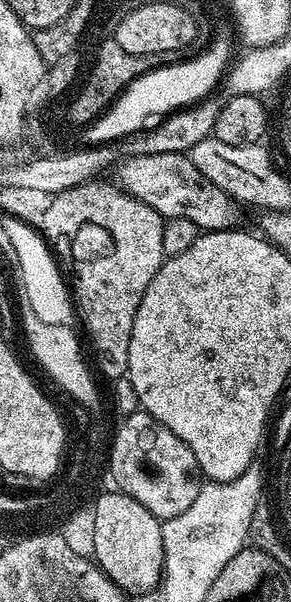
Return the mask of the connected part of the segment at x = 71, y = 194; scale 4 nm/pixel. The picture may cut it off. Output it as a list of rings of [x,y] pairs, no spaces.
[[[98,183],[78,185],[64,189],[58,195],[51,195],[46,212],[40,217],[40,232],[54,256],[63,265],[66,263],[75,276],[74,284],[72,280],[72,299],[80,313],[81,327],[86,327],[86,332],[98,351],[99,370],[111,382],[117,382],[127,375],[128,346],[132,338],[132,322],[136,322],[136,310],[152,278],[156,278],[164,263],[164,217],[122,191],[117,183]]]

